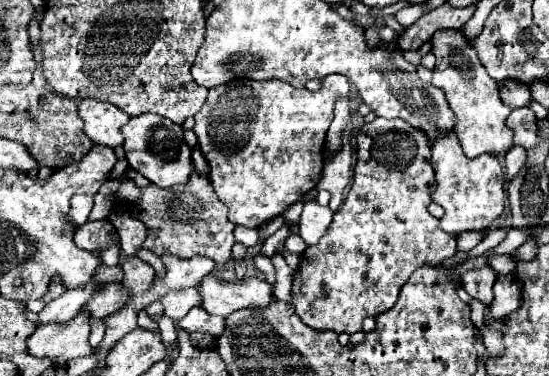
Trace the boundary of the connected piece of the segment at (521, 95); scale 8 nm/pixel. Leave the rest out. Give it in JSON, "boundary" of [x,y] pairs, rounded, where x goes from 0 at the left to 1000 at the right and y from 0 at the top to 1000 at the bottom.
{"boundary":[[[922,207],[922,213],[911,213],[907,218],[907,234],[911,234],[911,261],[922,282],[929,287],[947,287],[947,282],[962,282],[969,255],[965,255],[965,239],[958,223],[944,218],[944,213],[933,213],[933,207]]]}

